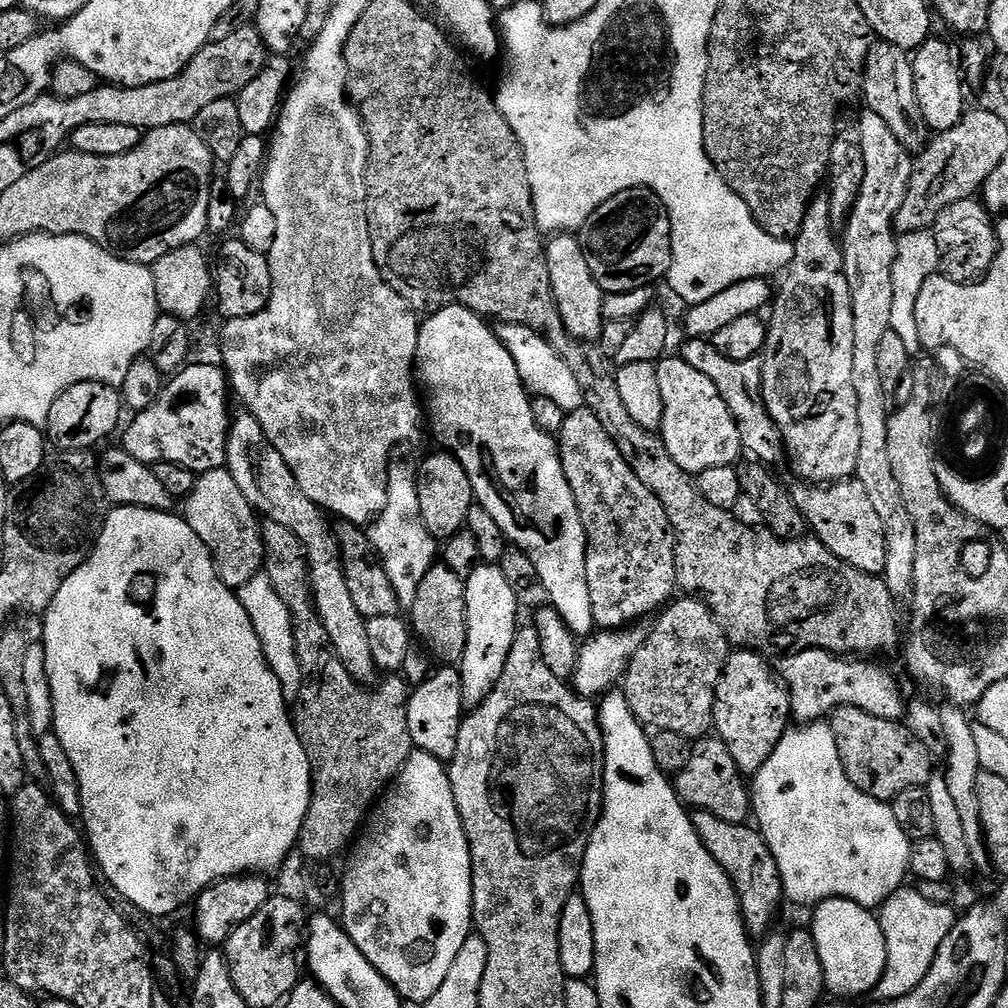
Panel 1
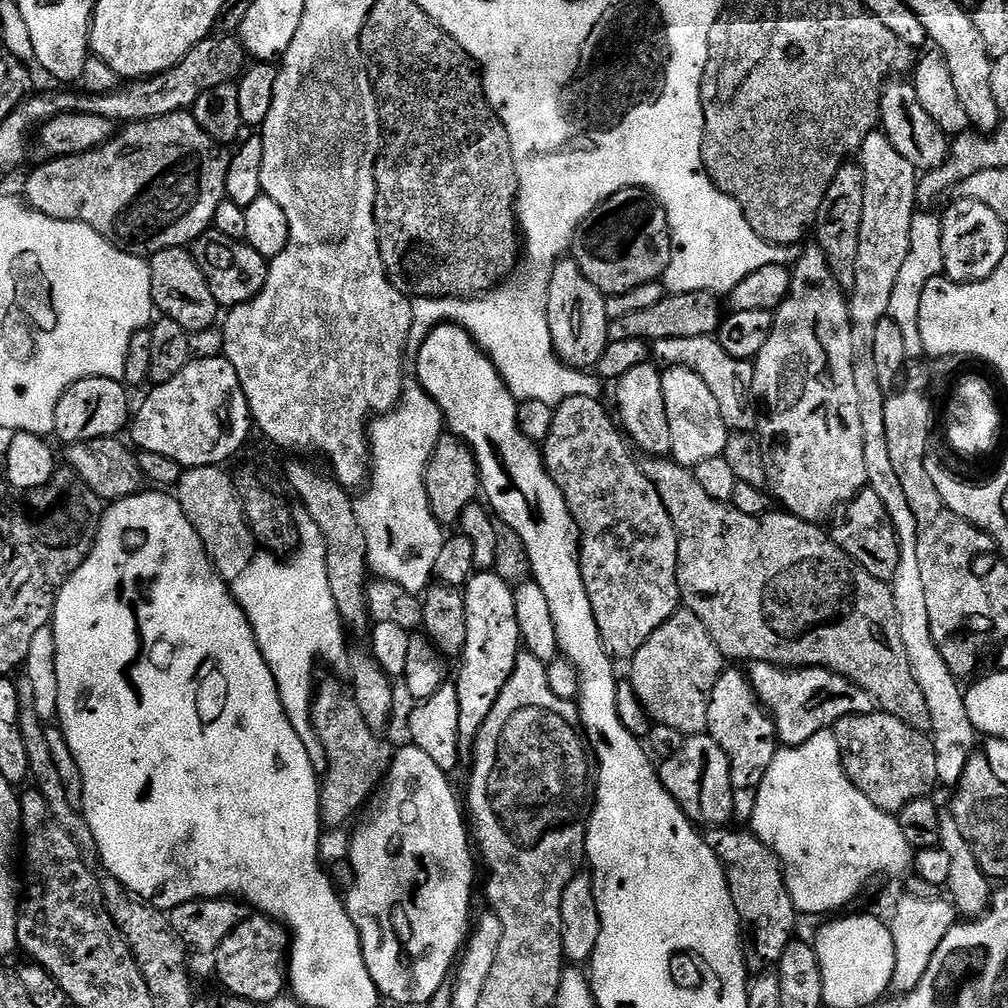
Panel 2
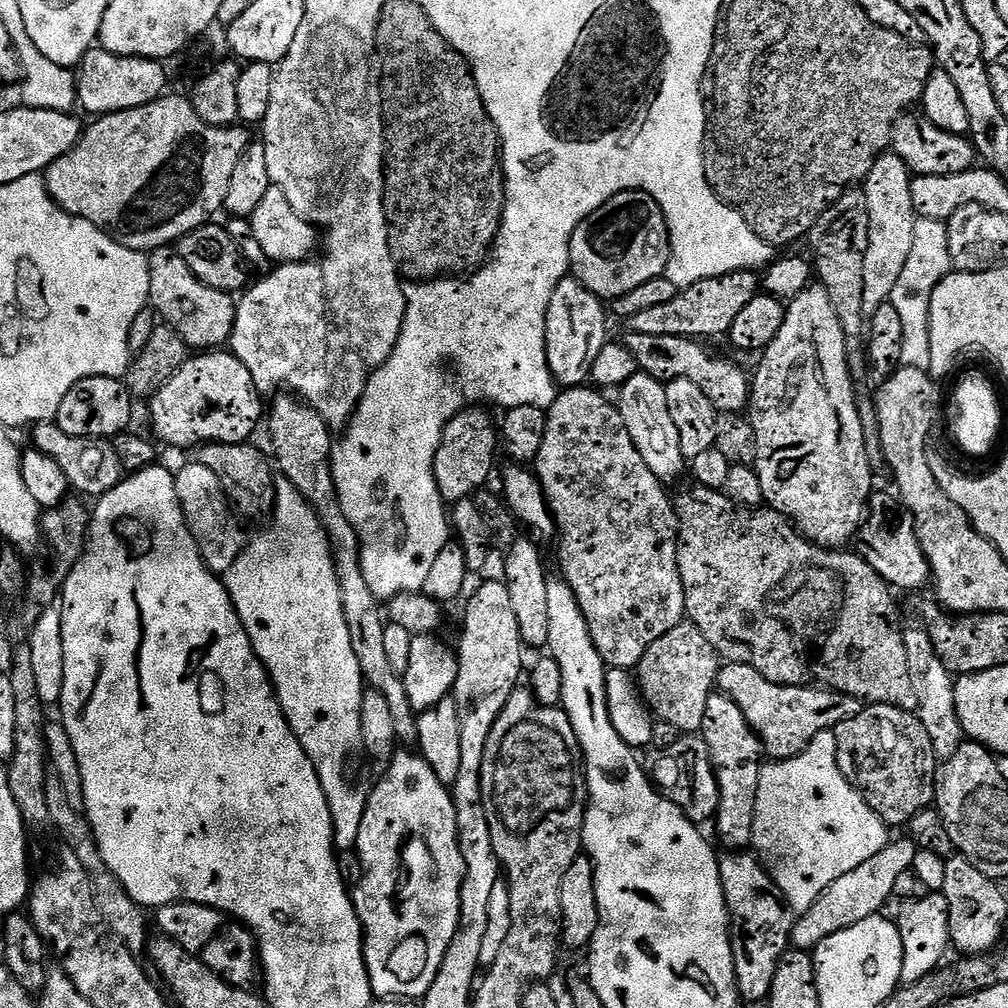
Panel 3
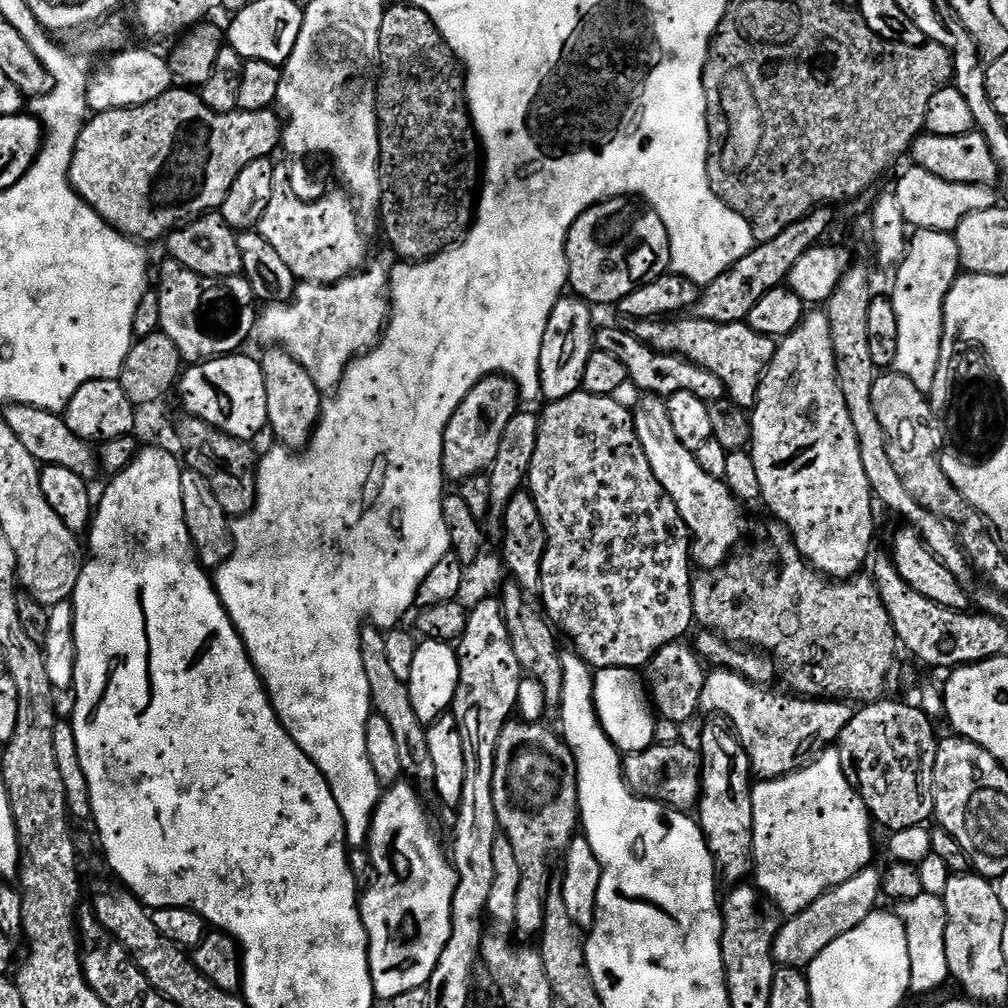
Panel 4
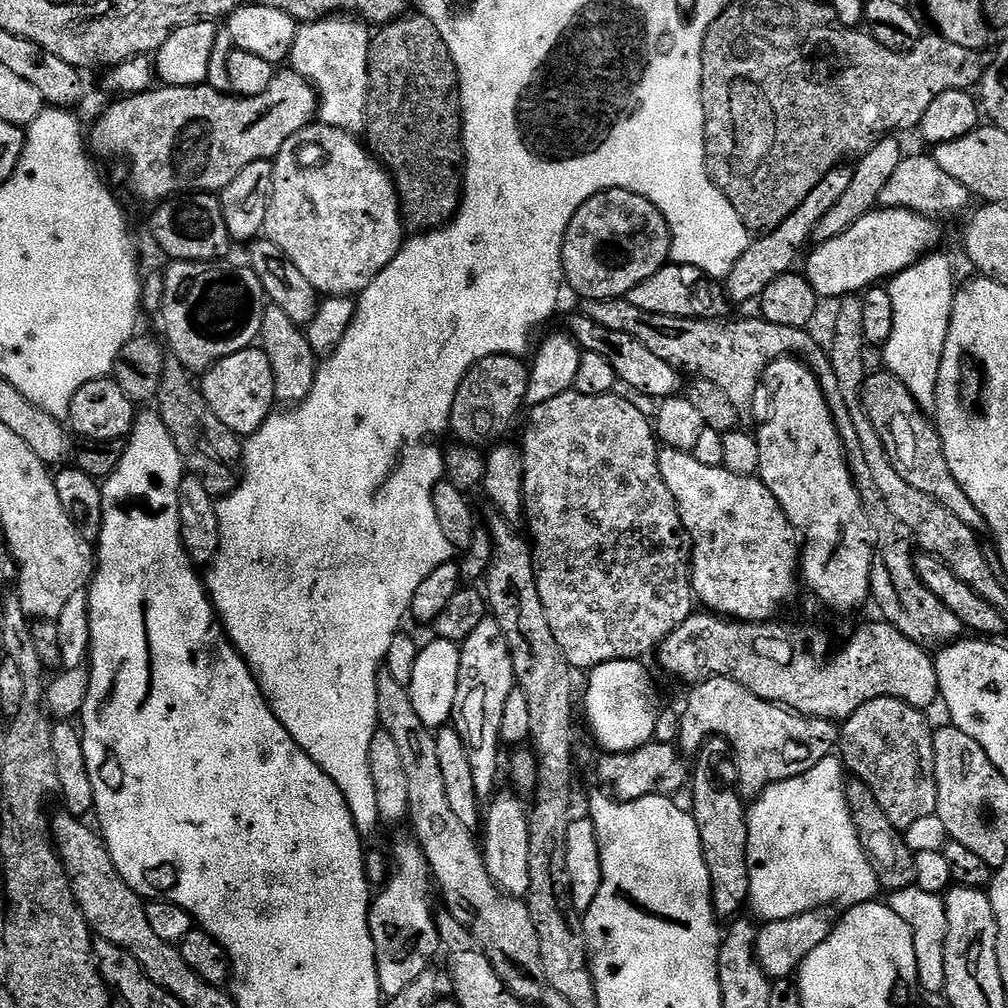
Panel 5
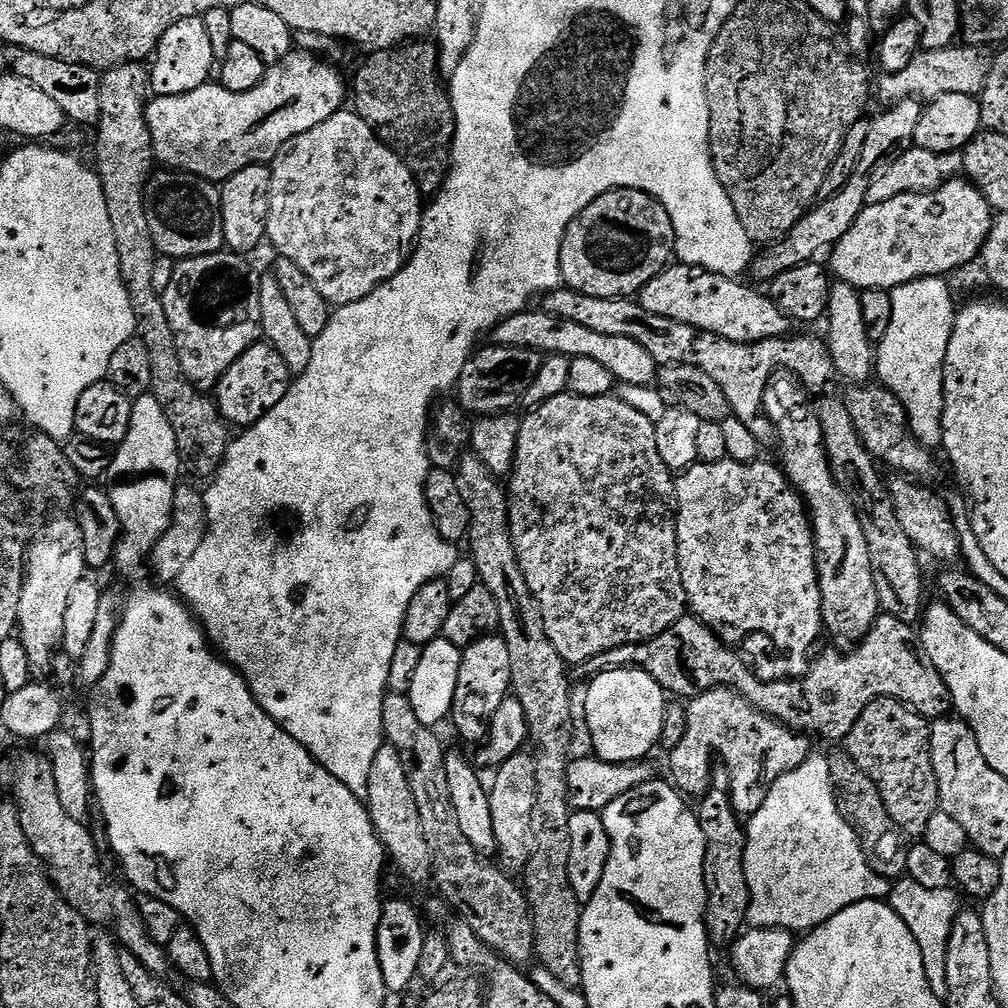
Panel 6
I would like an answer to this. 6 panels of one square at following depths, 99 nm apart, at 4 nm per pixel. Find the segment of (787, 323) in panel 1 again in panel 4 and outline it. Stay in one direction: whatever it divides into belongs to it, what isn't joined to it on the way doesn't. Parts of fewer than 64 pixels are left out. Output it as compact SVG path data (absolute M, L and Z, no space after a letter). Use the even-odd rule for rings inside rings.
M812 310L805 315L804 320L789 336L783 337L777 343L776 353L768 369L765 370L760 380L760 387L756 389L756 402L750 409L752 421L752 438L750 451L754 458L754 470L758 470L758 486L760 487L760 500L770 511L775 519L787 528L800 555L808 561L812 567L833 580L850 580L861 571L864 563L867 565L868 551L872 548L872 535L876 532L876 516L872 513L874 497L872 487L866 478L866 469L862 467L862 454L858 454L858 434L854 434L854 422L850 422L850 410L846 410L846 398L842 398L842 386L838 386L838 374L834 362L834 346L830 342L830 322L824 310Z

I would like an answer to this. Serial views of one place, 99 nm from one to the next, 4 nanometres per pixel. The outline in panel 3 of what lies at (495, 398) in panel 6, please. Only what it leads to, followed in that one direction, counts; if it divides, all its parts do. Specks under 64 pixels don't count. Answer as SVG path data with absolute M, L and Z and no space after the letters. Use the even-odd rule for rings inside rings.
M468 408L456 413L444 427L440 449L434 458L434 478L445 502L455 502L475 497L492 476L492 463L498 454L498 428L480 408Z

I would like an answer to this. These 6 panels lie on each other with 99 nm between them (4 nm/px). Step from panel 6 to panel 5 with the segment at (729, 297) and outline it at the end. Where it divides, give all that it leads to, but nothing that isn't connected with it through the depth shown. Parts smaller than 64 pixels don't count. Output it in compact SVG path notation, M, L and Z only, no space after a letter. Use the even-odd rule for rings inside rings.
M669 262L650 274L646 282L638 282L638 286L628 292L626 299L630 306L638 306L638 310L646 310L649 314L681 316L691 320L724 320L730 309L725 285L719 279L705 276L702 270L694 266L675 262Z

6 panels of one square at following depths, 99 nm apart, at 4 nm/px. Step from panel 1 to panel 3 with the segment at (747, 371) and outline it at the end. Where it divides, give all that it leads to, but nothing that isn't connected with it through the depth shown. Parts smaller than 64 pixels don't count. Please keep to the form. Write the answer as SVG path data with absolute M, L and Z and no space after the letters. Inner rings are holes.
M629 331L623 337L623 344L634 354L641 372L655 380L669 381L678 378L690 378L697 384L702 394L710 398L717 413L743 413L750 404L750 376L744 373L732 360L724 356L715 356L703 348L699 339L690 336L671 337L665 334L640 334Z

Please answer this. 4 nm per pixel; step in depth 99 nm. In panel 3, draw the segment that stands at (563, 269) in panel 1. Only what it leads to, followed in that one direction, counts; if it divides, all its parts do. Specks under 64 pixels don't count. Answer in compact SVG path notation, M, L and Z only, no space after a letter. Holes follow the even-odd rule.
M566 278L558 282L558 290L554 290L546 310L546 358L552 377L561 389L578 388L589 383L594 358L598 358L598 350L602 350L609 339L607 319L605 301L586 290L580 280Z

